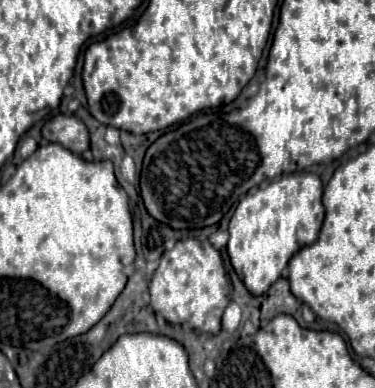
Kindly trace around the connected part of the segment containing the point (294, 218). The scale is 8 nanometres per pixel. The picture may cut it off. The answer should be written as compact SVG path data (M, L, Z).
M310 171L284 175L268 187L258 189L254 195L246 195L230 219L230 239L226 249L248 291L254 295L268 291L268 287L282 275L282 269L288 265L290 257L300 247L318 239L322 219L322 181Z

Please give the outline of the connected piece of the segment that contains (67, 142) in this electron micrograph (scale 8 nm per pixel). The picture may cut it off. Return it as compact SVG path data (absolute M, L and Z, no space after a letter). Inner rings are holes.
M64 113L54 115L50 121L44 123L42 137L50 143L58 141L60 145L78 155L90 147L88 129L76 115L64 115Z

